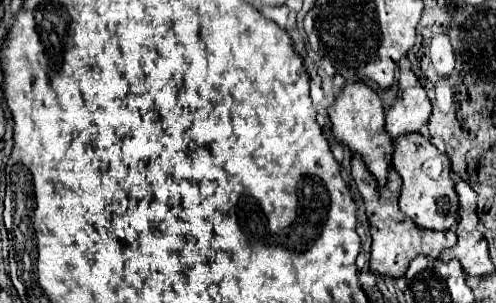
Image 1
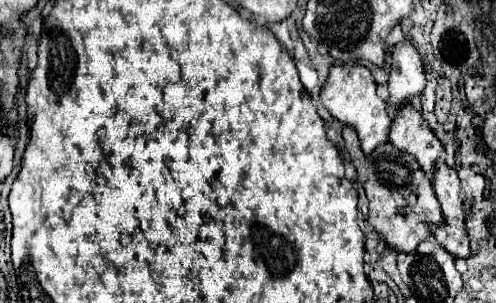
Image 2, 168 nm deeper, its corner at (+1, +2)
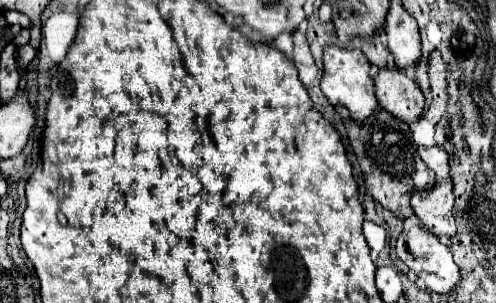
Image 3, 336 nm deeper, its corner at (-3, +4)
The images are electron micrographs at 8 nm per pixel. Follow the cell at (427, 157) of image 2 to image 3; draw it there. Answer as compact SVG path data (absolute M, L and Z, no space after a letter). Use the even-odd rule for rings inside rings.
M383 67L377 71L373 81L379 105L393 113L397 119L411 123L423 115L425 97L417 83L405 75L405 71Z

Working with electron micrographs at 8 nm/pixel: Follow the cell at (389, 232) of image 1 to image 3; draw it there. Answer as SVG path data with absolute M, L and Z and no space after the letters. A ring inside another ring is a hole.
M335 107L335 111L341 115L341 119L345 123L345 129L349 133L347 139L361 165L369 195L375 201L379 201L385 209L393 211L397 217L413 215L411 205L409 205L411 195L415 191L433 187L435 173L427 169L427 165L419 159L413 143L409 141L409 139L413 139L409 125L395 119L389 111L383 111L383 109L375 111L375 115L371 115L371 119L367 119L367 123L355 123L349 117L349 111L345 107Z

